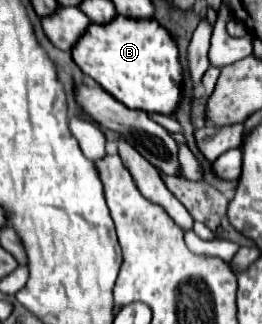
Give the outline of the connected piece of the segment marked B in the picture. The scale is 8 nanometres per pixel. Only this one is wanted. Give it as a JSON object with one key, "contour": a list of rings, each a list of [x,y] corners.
{"contour":[[[117,16],[107,26],[91,26],[75,42],[75,64],[105,88],[115,100],[127,108],[145,110],[147,114],[171,114],[181,98],[181,64],[179,52],[169,32],[157,20],[135,20]]]}

